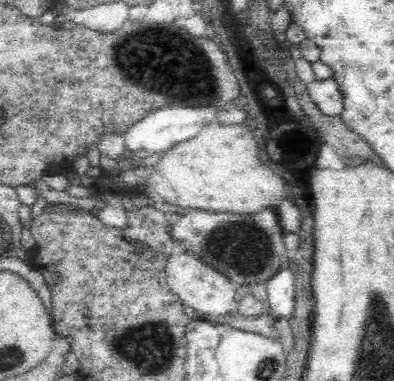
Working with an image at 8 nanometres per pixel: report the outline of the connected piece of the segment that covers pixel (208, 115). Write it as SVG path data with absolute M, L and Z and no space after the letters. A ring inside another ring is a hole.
M162 107L150 115L146 116L134 124L126 133L123 134L125 149L131 155L144 150L148 157L158 154L158 152L166 152L171 150L176 144L189 140L200 133L205 126L217 119L216 107Z

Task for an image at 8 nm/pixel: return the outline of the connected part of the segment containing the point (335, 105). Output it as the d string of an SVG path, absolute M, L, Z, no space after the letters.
M333 77L311 82L307 85L307 91L314 104L324 114L330 117L341 116L344 98L339 84Z

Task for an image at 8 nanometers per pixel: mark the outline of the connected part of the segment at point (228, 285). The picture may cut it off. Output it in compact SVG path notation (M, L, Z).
M178 250L172 254L172 258L167 260L166 272L167 283L171 291L178 297L181 302L194 308L196 318L206 320L205 316L224 316L236 307L236 288L232 281L226 276L213 271L206 264L201 264L194 256L188 256L183 250Z

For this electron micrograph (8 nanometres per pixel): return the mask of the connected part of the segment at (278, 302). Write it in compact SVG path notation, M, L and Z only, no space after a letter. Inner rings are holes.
M282 268L279 273L267 282L267 311L288 318L294 314L295 307L295 278L291 268Z

